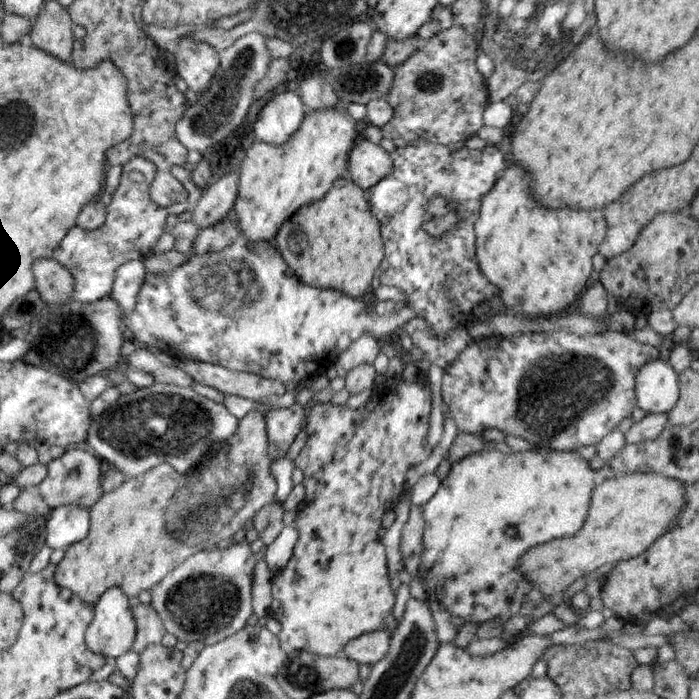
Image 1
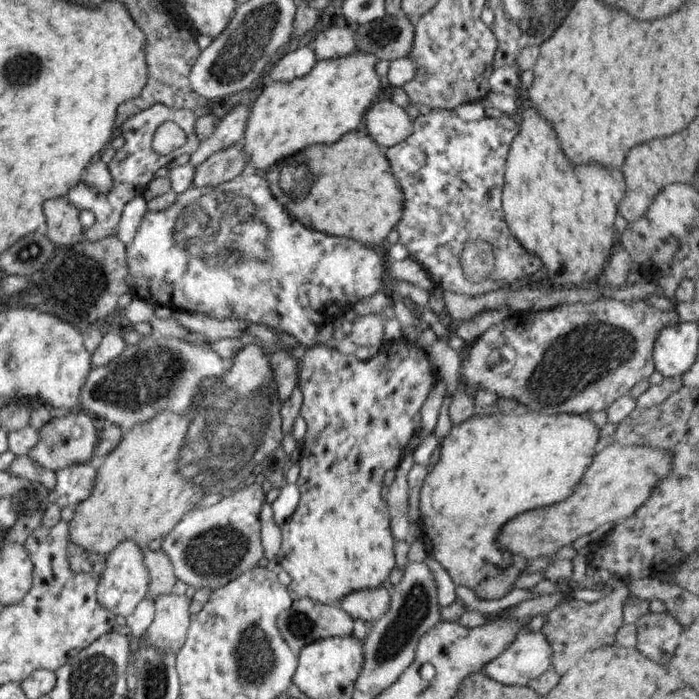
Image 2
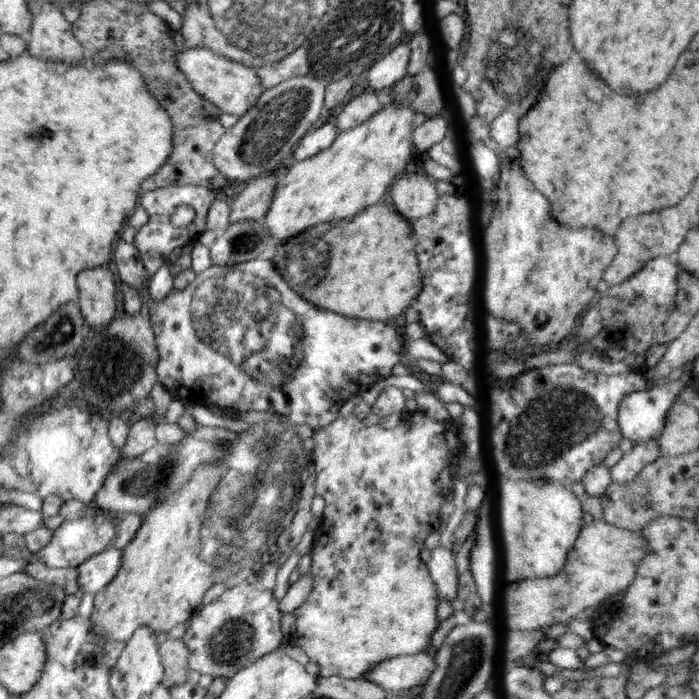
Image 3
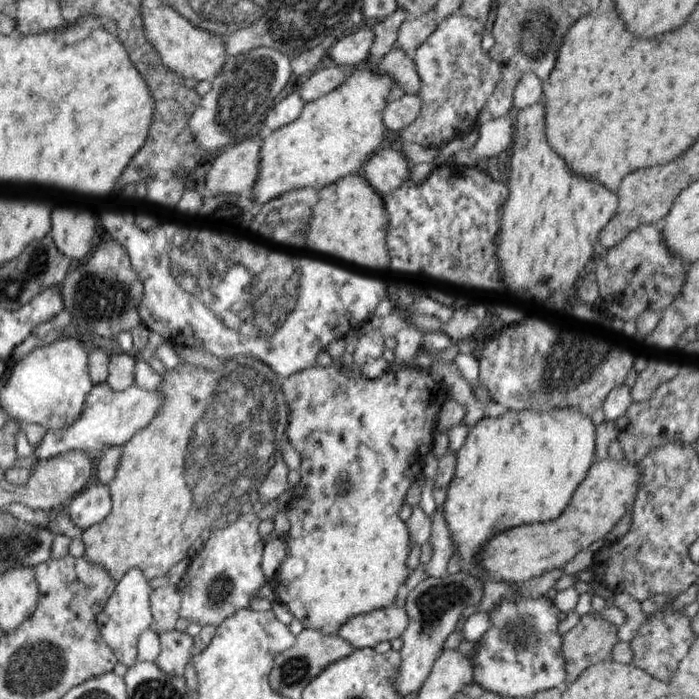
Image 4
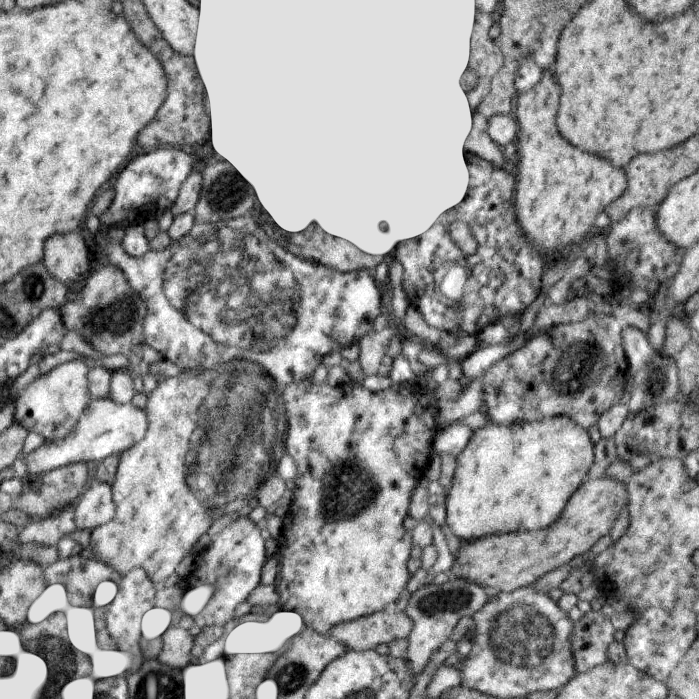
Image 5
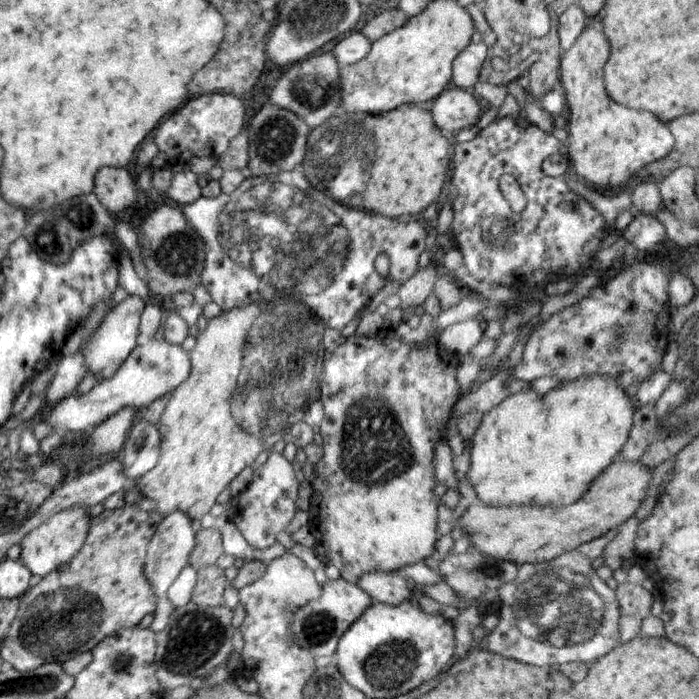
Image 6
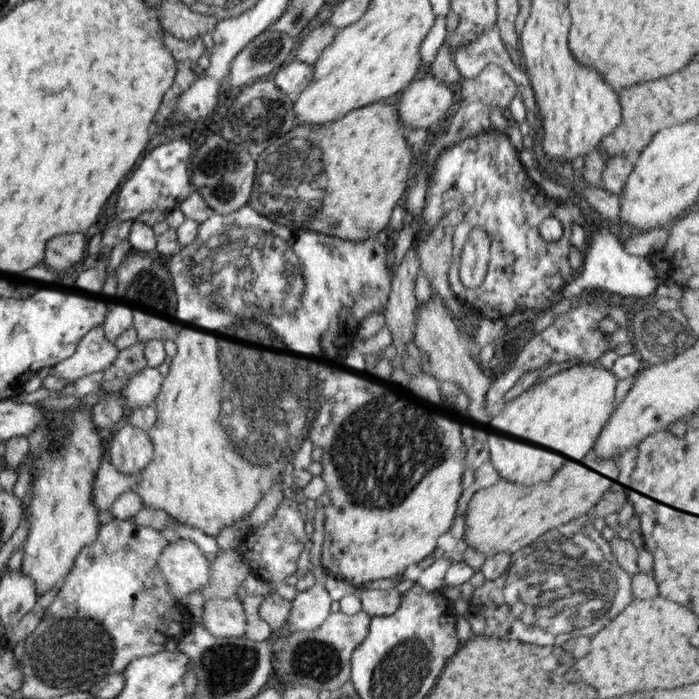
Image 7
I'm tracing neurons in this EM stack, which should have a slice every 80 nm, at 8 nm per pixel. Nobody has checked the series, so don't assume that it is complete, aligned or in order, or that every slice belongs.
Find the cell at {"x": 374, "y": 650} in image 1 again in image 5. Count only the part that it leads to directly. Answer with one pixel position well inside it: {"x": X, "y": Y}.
{"x": 363, "y": 633}

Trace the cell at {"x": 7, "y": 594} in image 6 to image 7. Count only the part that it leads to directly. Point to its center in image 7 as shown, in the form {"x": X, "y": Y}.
{"x": 15, "y": 596}

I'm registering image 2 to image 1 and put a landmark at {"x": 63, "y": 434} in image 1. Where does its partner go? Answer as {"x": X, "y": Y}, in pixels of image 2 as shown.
{"x": 61, "y": 395}

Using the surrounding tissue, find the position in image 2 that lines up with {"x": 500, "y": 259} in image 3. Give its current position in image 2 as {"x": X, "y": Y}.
{"x": 526, "y": 179}

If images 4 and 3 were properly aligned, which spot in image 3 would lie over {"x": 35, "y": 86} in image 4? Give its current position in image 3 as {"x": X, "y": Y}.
{"x": 49, "y": 98}

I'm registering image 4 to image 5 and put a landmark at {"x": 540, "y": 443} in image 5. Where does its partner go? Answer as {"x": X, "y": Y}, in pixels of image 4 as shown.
{"x": 544, "y": 426}

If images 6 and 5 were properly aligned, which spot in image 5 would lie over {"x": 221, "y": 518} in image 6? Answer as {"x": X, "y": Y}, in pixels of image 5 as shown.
{"x": 186, "y": 577}

